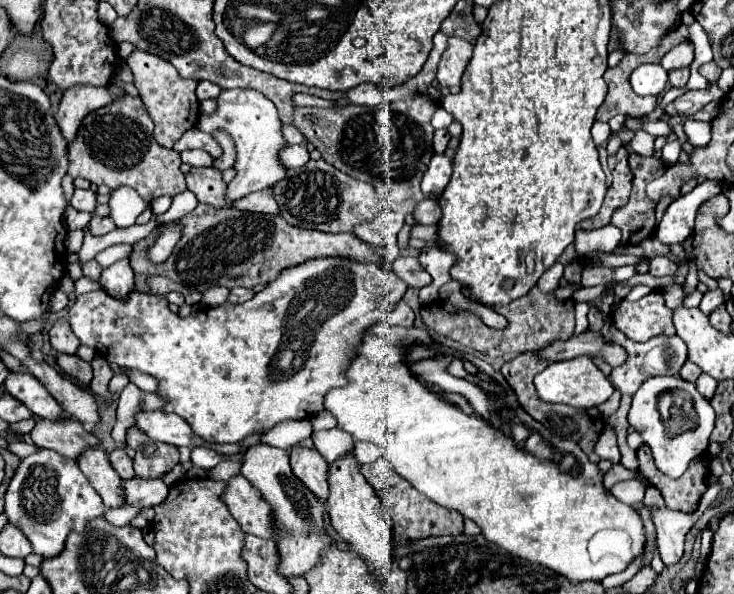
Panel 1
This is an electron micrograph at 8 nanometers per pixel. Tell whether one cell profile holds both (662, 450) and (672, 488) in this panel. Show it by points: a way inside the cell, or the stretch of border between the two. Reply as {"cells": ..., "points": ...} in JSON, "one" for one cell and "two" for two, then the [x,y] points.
{"cells":"two","points":[[644,444],[651,448],[652,460],[654,460],[656,468],[673,479],[681,478],[698,456],[703,456],[707,453]]}

